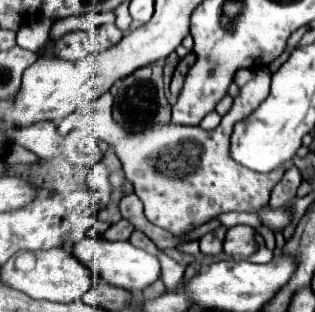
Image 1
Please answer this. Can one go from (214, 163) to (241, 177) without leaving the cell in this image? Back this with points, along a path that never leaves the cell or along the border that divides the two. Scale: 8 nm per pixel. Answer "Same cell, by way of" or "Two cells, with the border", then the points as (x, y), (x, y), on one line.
Same cell, by way of (237, 182)

